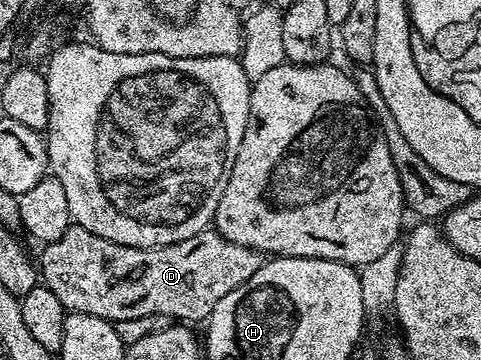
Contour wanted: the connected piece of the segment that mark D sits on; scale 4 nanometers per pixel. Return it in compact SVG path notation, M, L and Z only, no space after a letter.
M71 225L63 237L44 244L42 251L45 252L41 255L41 263L39 259L40 282L49 287L55 297L59 297L66 312L91 313L95 317L108 319L114 325L119 321L131 321L135 317L148 315L159 315L166 321L208 320L215 305L219 305L219 301L223 301L231 289L239 289L243 281L248 281L263 262L261 252L235 245L213 229L206 229L195 237L187 237L187 241L166 247L128 247Z

